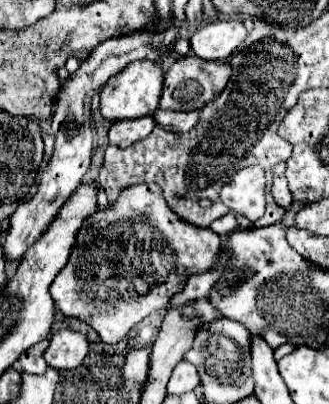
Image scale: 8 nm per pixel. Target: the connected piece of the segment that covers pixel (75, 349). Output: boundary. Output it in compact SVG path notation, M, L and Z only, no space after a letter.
M59 329L49 339L49 347L43 357L49 367L55 367L59 371L75 369L83 363L87 347L89 343L83 333L77 333L73 329Z

